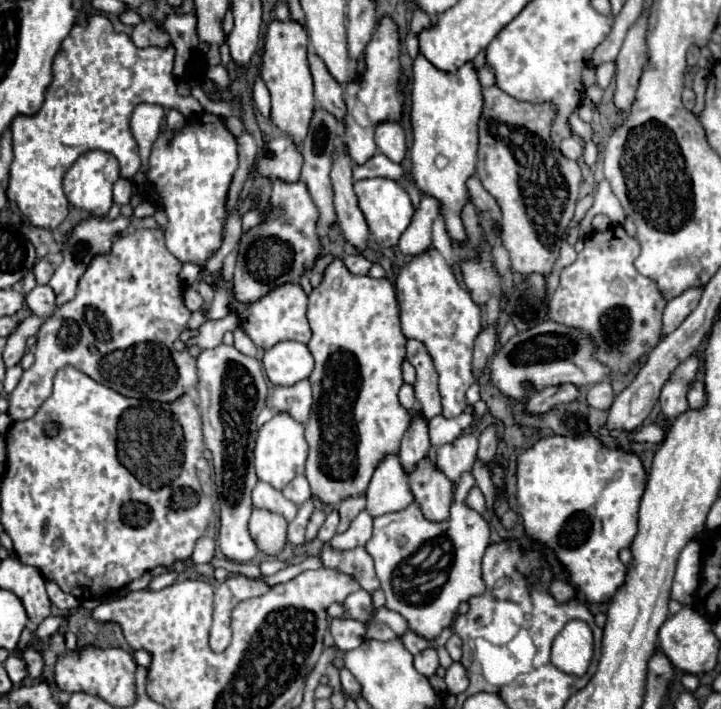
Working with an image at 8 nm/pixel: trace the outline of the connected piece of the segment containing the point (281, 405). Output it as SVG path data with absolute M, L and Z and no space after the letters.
M301 380L293 386L277 386L273 392L271 406L277 412L289 412L297 422L307 422L307 416L311 414L311 384L309 380Z

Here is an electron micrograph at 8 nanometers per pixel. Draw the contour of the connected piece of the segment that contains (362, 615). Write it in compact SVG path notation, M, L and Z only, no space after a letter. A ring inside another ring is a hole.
M357 590L353 594L349 594L343 602L345 606L345 618L353 618L353 620L369 620L373 614L371 608L371 596L365 590Z

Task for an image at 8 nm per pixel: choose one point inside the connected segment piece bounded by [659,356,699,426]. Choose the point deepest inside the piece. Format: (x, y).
(673, 402)

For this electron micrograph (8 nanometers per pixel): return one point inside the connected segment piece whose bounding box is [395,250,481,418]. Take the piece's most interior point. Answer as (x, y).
(434, 309)

